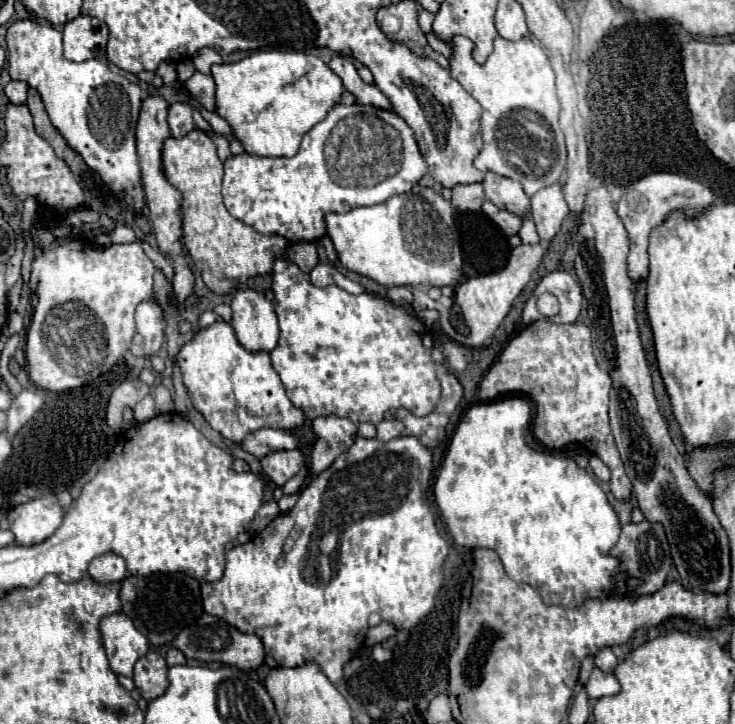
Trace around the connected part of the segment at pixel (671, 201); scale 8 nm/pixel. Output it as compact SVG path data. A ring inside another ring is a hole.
M654 172L648 174L644 178L640 178L638 182L634 182L630 188L626 188L624 196L618 202L618 216L622 218L622 224L626 226L628 238L630 238L630 254L628 254L628 274L634 280L646 278L648 276L648 236L650 230L658 224L664 222L664 218L668 216L670 210L674 208L686 208L688 216L694 216L698 212L702 212L702 208L710 206L714 202L714 194L710 188L706 188L704 184L678 176L678 174L670 174L670 172Z

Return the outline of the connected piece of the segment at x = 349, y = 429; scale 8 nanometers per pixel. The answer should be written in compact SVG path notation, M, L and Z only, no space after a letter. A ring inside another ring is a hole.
M324 416L312 422L316 444L312 450L312 474L326 470L340 454L344 454L356 440L358 428L348 418Z

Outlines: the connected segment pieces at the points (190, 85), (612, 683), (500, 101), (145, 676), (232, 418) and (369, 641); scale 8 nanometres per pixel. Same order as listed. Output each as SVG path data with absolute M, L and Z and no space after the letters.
M194 72L190 80L186 80L186 88L188 92L198 100L202 102L208 110L214 112L214 78L210 74L202 74L202 72Z
M594 668L590 674L590 680L586 684L586 692L590 698L602 698L602 696L614 696L620 692L620 684L612 674L602 672L600 668Z
M464 36L452 40L454 58L450 60L450 74L482 106L484 148L474 164L482 172L492 170L520 182L526 194L534 196L540 188L558 182L566 168L564 134L558 124L560 102L550 60L528 36L516 42L498 36L494 52L484 66L474 62L472 48L472 40Z
M150 650L146 656L142 656L134 666L134 684L140 690L144 700L154 700L162 696L168 688L166 680L166 660L156 650Z
M214 322L210 328L196 332L196 336L182 346L178 366L194 408L210 428L226 440L242 444L246 434L260 428L292 430L304 424L304 412L290 402L268 352L246 350L236 342L234 328L228 322Z
M382 622L380 626L370 628L370 632L367 632L365 637L365 644L368 647L372 647L384 642L384 640L387 640L390 636L394 636L394 634L396 634L394 626L392 626L392 624L388 624L388 622Z

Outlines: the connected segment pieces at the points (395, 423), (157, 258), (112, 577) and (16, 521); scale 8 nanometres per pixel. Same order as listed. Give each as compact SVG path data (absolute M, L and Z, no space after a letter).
M382 420L376 428L378 428L378 436L376 438L380 442L390 442L392 438L402 436L402 432L404 432L404 424L400 420Z
M138 238L136 242L140 242L142 250L144 250L144 252L146 252L146 256L152 260L152 264L154 264L156 268L160 268L168 280L172 280L172 278L174 278L174 268L172 268L172 262L170 262L166 256L162 256L162 254L160 254L156 248L152 248L152 246L150 246L146 240Z
M104 554L90 562L88 576L94 582L120 582L126 578L126 562L116 554Z
M56 496L34 498L8 512L10 530L18 546L36 546L38 542L44 542L58 530L62 518L64 510L60 508Z

